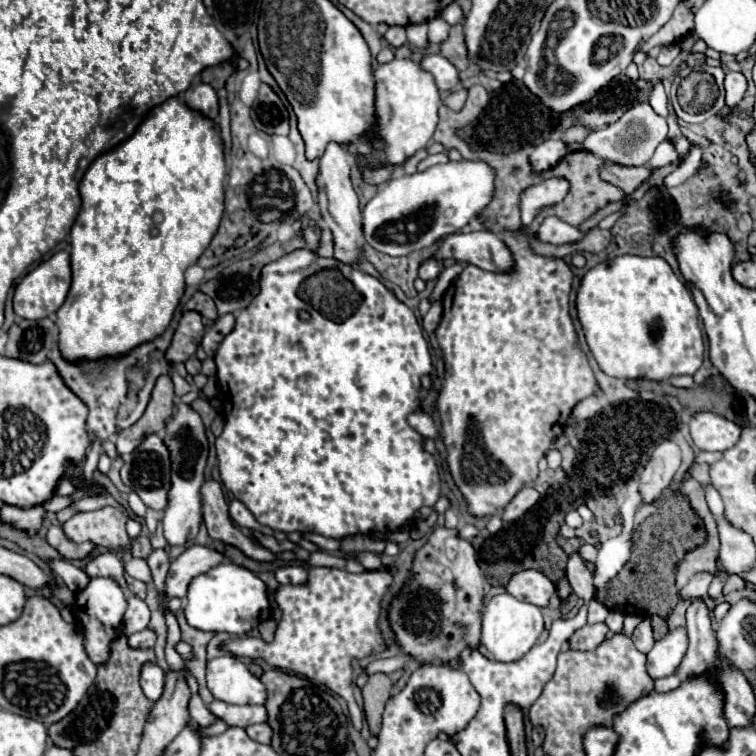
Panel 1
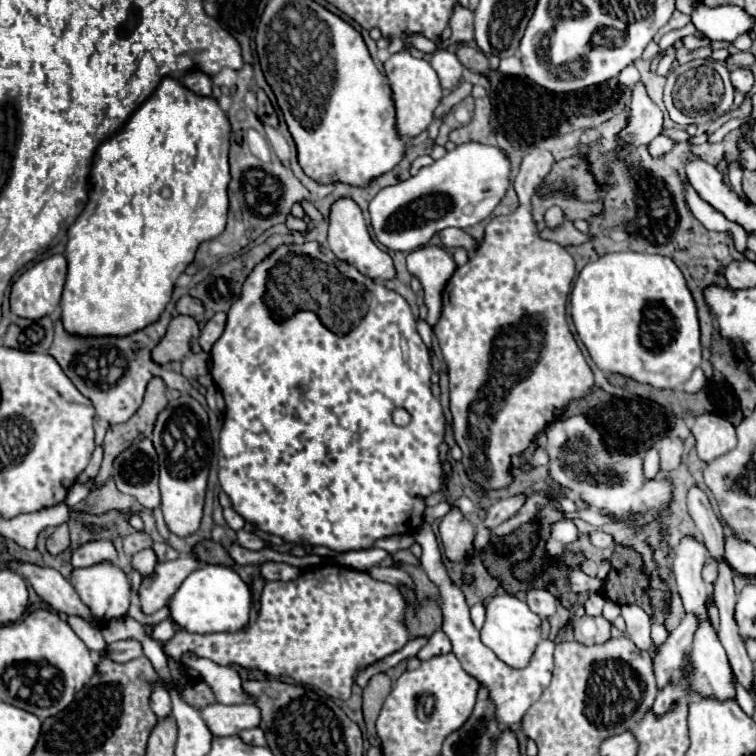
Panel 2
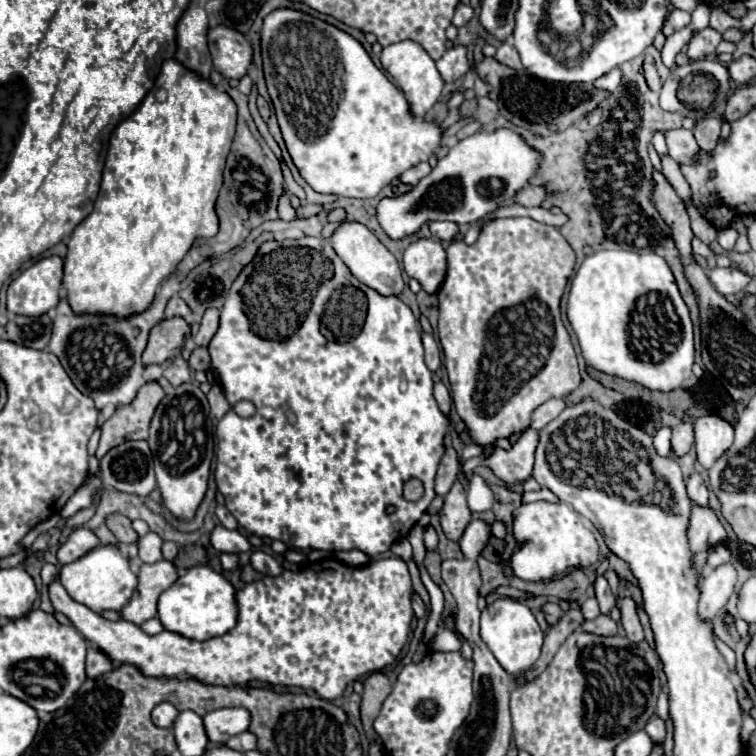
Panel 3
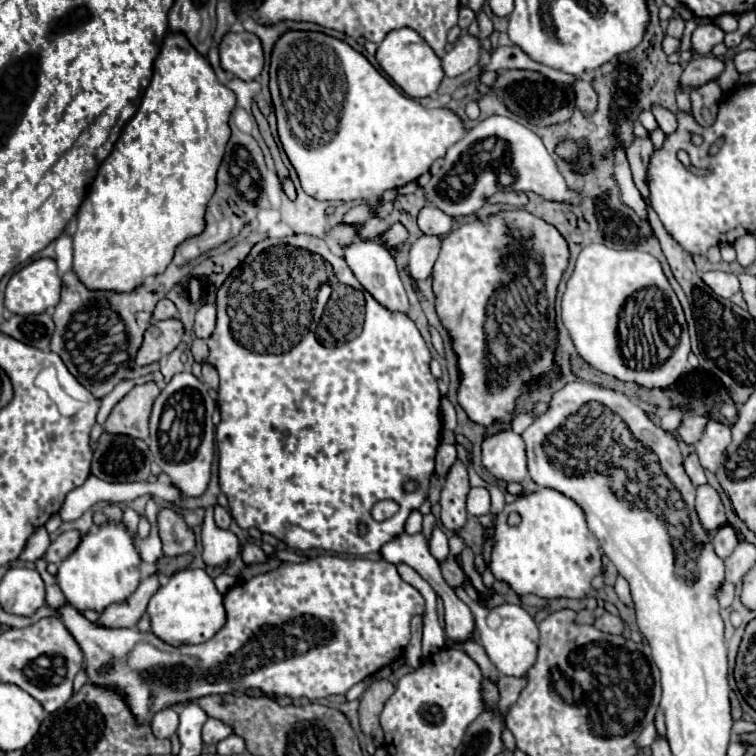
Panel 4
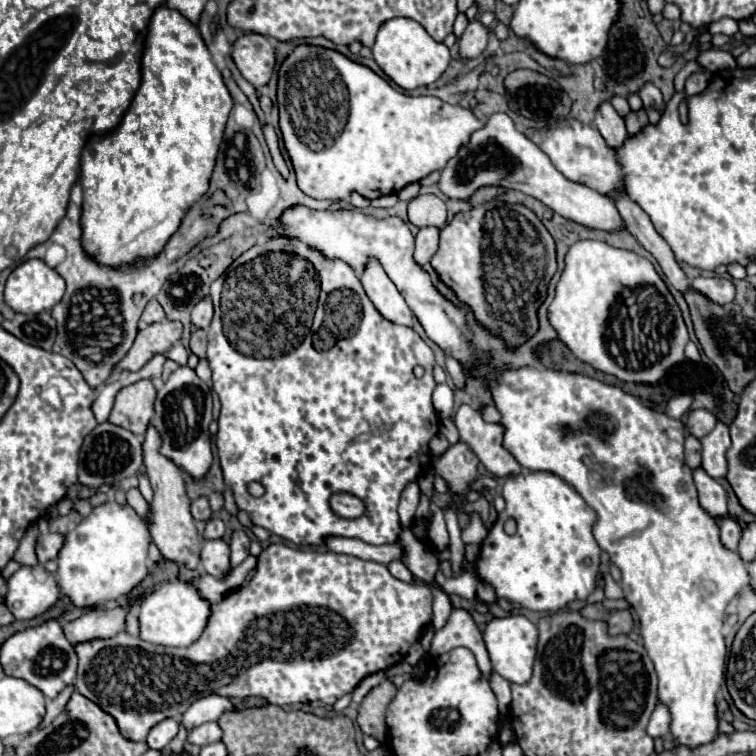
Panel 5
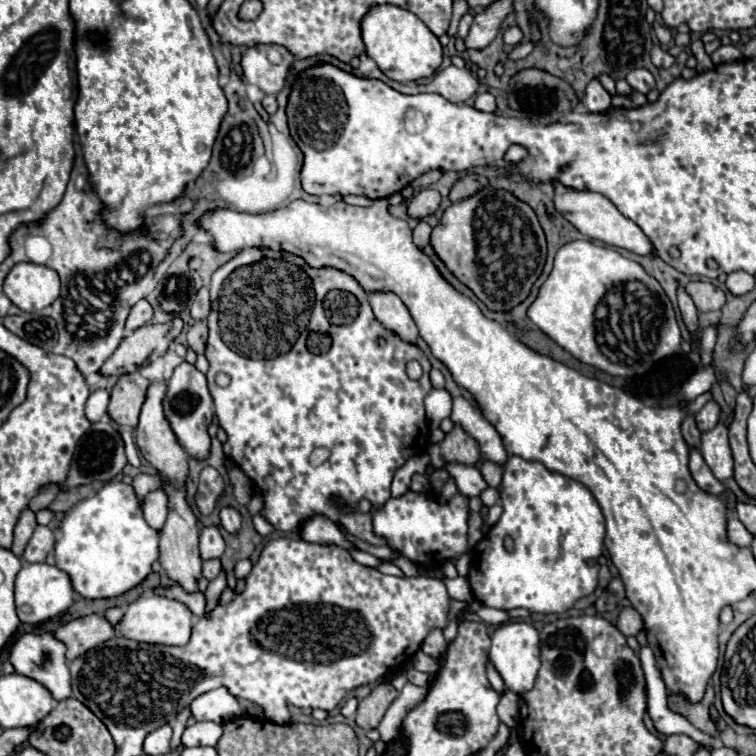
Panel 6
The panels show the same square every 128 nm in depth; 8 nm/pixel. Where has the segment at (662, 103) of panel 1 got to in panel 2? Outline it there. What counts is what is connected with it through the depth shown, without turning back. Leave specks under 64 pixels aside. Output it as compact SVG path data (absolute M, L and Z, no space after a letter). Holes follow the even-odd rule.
M669 47L668 49L664 50L662 52L662 57L660 58L660 66L658 66L658 72L660 74L668 74L668 72L671 69L671 64L674 61L674 58L676 58L676 49L674 47Z

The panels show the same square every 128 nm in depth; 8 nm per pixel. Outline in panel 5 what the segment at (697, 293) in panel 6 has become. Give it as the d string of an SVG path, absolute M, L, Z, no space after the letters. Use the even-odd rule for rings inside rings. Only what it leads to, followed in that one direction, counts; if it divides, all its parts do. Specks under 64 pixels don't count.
M694 278L690 282L690 286L720 306L730 304L734 300L734 294L736 294L734 284L728 278Z

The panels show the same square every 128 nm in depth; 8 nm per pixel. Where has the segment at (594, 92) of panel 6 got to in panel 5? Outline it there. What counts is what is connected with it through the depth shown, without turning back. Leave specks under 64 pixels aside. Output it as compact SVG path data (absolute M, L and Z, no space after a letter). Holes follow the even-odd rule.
M604 102L604 104L600 104L600 108L596 108L594 126L602 132L602 136L606 138L606 142L612 148L620 148L628 136L624 118L614 110L614 106L610 102Z

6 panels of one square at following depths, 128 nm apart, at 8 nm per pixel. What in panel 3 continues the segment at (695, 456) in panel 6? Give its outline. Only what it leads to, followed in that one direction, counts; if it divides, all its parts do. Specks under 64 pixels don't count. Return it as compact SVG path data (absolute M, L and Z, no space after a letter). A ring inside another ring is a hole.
M692 506L688 540L698 570L704 568L706 554L712 546L716 546L718 542L728 542L728 534L710 506Z

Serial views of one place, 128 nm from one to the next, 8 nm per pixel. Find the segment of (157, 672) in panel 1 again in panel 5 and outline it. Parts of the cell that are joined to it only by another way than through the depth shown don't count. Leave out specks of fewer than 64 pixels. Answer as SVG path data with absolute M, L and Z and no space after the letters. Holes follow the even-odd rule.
M166 718L150 730L146 744L152 750L164 750L170 744L170 740L176 736L176 732L178 732L178 722L172 718Z

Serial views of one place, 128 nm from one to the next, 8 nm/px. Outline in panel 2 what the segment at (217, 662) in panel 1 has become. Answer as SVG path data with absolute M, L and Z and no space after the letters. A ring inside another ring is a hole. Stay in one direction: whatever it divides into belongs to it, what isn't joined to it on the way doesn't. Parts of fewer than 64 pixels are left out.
M162 620L160 624L156 624L156 626L152 626L152 632L150 632L150 636L154 638L154 640L170 640L172 638L172 634L174 634L174 628L172 628L172 622L170 620ZM186 654L184 664L202 674L202 678L214 690L218 702L222 702L222 704L242 704L242 702L254 704L254 698L242 690L240 676L238 676L238 672L234 668L218 666L212 660L198 658L194 654Z

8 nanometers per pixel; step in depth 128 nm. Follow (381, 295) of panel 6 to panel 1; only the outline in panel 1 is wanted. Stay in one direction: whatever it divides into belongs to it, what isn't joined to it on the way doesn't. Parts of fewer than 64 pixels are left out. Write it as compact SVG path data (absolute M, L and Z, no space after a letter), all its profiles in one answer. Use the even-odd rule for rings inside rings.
M328 144L324 156L320 158L320 174L316 178L320 194L318 204L322 212L322 220L332 230L334 236L334 258L344 264L354 264L364 258L364 250L360 246L362 242L362 212L358 196L350 184L350 164L348 164L348 150L344 150L340 144Z

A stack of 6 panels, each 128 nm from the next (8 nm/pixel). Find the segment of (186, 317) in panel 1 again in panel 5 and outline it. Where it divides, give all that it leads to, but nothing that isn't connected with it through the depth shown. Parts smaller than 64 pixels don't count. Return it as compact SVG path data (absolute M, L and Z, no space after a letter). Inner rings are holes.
M162 320L162 322L150 324L142 330L138 330L132 348L128 350L124 360L120 360L120 364L116 364L116 366L120 370L138 372L154 354L162 354L162 352L170 350L170 346L176 340L180 340L180 336L182 336L180 322Z

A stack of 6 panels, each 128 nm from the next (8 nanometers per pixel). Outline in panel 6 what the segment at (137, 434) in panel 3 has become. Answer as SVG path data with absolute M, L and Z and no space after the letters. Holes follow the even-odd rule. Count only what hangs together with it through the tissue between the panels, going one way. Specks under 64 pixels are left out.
M140 372L122 374L118 378L114 388L110 390L110 404L108 404L108 414L112 420L116 420L116 424L136 428L148 384L150 382Z

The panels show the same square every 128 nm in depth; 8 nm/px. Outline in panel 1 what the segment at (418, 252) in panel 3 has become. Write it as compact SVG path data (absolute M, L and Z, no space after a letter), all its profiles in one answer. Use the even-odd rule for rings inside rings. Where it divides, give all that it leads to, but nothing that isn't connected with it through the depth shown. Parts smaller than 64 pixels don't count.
M434 256L426 258L426 260L420 264L420 268L418 268L418 276L420 276L424 282L428 282L428 280L436 280L440 272L442 272L442 262L436 260Z

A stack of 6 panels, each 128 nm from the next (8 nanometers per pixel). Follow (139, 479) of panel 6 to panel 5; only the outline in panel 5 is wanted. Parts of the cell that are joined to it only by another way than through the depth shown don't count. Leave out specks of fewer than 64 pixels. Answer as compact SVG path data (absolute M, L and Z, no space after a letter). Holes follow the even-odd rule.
M130 488L130 490L126 492L126 500L128 500L128 504L130 504L144 520L150 516L150 506L148 506L148 502L142 498L142 494L140 494L138 488Z

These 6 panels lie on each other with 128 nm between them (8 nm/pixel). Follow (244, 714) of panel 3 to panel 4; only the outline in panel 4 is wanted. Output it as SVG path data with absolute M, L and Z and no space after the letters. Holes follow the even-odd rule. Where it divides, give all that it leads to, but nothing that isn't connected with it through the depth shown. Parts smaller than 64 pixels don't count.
M208 718L206 724L204 724L204 728L202 728L202 740L206 744L218 744L220 740L224 740L230 734L232 734L232 728L226 726L226 724L222 724L216 718Z

